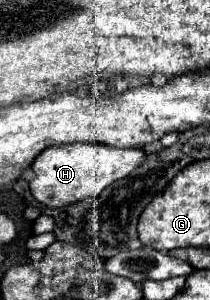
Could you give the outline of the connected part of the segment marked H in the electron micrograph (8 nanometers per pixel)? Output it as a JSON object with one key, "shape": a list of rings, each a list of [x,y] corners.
{"shape":[[[76,142],[64,146],[46,148],[32,164],[32,180],[30,192],[44,206],[58,208],[66,204],[74,204],[86,198],[100,194],[106,186],[114,184],[120,178],[126,178],[146,160],[146,152],[142,148],[116,148],[106,144],[92,142]]]}

